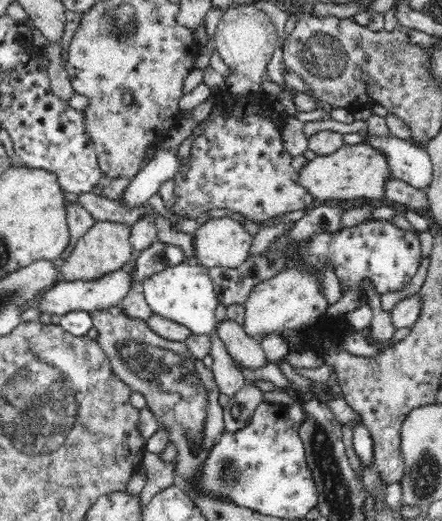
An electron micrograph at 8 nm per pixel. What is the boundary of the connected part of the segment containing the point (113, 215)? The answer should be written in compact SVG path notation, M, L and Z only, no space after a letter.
M91 192L77 194L76 203L85 208L96 222L112 221L129 226L140 218L140 214L148 214L148 212L152 214L153 212L153 208L149 204L126 209L120 205L120 201L111 200L102 195L94 195Z

